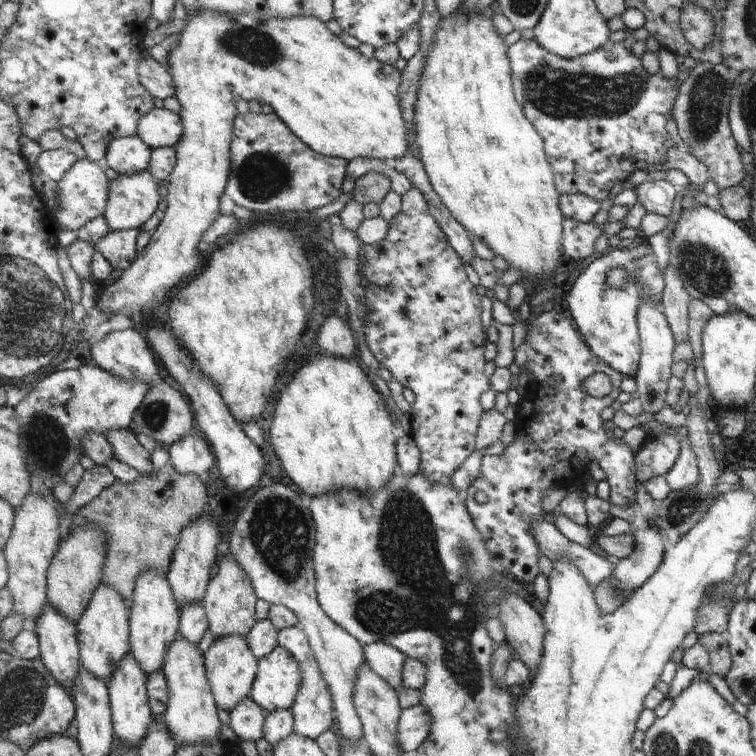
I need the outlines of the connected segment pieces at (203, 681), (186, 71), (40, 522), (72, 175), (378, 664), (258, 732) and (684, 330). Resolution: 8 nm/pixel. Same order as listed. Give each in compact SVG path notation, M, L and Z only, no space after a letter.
M179 634L175 643L171 643L167 655L164 658L164 667L161 672L166 676L168 682L168 704L163 716L174 739L179 745L212 743L219 741L222 744L223 752L235 750L241 753L241 749L234 742L222 742L219 740L221 720L216 696L213 694L208 672L205 664L206 657L196 644L190 643L183 635Z
M201 8L196 15L187 14L186 25L184 29L178 33L178 43L173 46L169 51L168 62L166 66L171 73L176 86L176 98L181 106L181 117L186 128L185 134L181 137L181 140L176 144L176 153L178 156L177 164L175 165L173 174L169 178L168 193L166 194L167 208L164 217L160 221L157 230L153 232L151 240L147 245L147 248L143 253L139 254L133 266L123 272L121 277L114 283L105 288L103 294L100 296L100 300L97 303L97 309L101 312L122 312L128 318L131 318L133 310L136 308L141 314L153 314L159 304L165 300L165 294L176 290L175 286L179 286L185 278L192 278L196 275L203 265L199 262L199 242L203 240L205 234L208 232L208 228L221 216L219 214L219 198L221 194L226 192L228 186L228 178L232 171L232 138L234 135L234 124L236 122L237 115L237 100L245 100L251 102L256 100L259 104L268 104L273 108L273 112L277 113L281 120L285 121L285 124L289 125L301 140L304 140L313 150L330 157L341 157L351 162L356 158L387 160L387 158L401 158L407 154L407 129L408 124L404 119L403 105L400 103L400 84L402 81L401 71L395 68L392 64L385 64L381 62L376 56L372 59L365 58L361 54L360 50L350 47L345 44L345 41L337 36L330 28L329 25L321 20L319 17L306 17L301 15L300 17L289 17L282 19L281 17L269 17L264 19L264 16L259 13L251 11L249 14L240 14L237 16L231 16L229 13L216 13L215 11L208 11Z
M32 491L22 507L16 509L16 527L4 548L9 570L9 590L13 593L14 612L35 622L48 604L48 568L56 556L59 540L59 512L55 497L41 496Z
M79 159L76 165L56 184L58 213L54 217L60 226L70 231L78 231L92 220L105 216L110 193L109 179L103 169L91 159Z
M386 642L371 643L364 647L367 662L397 691L405 687L403 669L408 659L398 648Z
M252 697L242 700L235 710L229 712L230 728L241 739L250 741L264 737L264 724L267 711L255 702Z
M667 267L662 276L664 287L660 298L663 316L672 332L675 344L688 342L688 312L687 305L691 300L683 290L678 276Z

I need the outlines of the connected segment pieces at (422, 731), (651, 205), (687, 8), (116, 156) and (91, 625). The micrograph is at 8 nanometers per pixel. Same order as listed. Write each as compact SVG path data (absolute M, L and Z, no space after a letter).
M418 704L404 709L400 718L399 741L402 752L417 750L428 739L432 727L428 709Z
M661 178L642 182L633 189L636 201L642 204L646 213L668 216L671 210L671 201L677 193L677 188Z
M685 3L678 16L678 25L685 40L697 50L716 44L711 15L693 3Z
M139 135L116 138L109 143L107 164L119 175L132 175L148 169L152 148Z
M101 583L93 595L88 610L76 622L80 639L82 664L107 684L118 664L132 650L130 608L125 599L110 584Z

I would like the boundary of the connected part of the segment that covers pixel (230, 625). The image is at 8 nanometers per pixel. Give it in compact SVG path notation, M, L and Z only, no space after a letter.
M231 554L223 556L217 565L218 573L212 578L212 582L209 583L208 592L204 598L204 605L206 606L210 624L209 630L211 630L214 639L227 635L247 637L256 624L255 604L259 602L252 580Z

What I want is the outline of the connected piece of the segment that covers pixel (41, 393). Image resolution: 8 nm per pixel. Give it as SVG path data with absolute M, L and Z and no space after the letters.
M92 361L45 377L29 391L25 400L15 406L22 426L20 439L30 475L36 474L48 488L54 487L60 474L69 472L81 455L85 455L83 440L89 431L105 434L109 429L131 428L150 388L143 379L118 377Z

